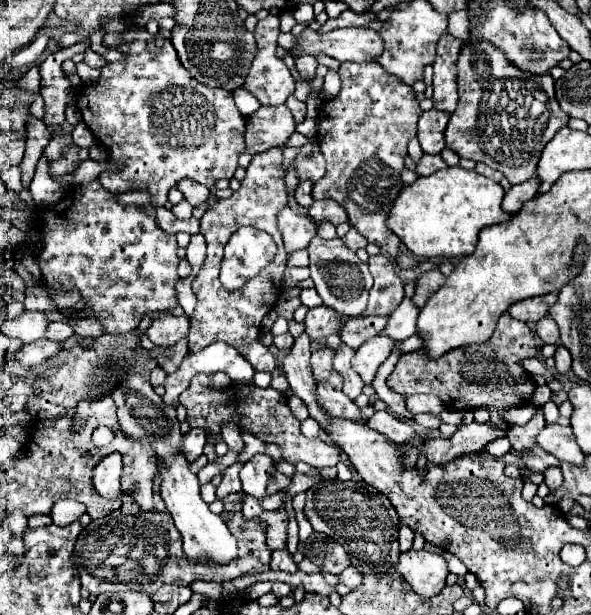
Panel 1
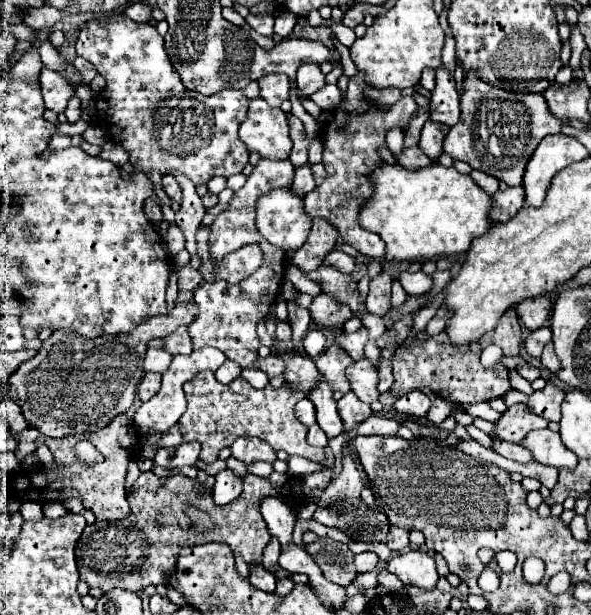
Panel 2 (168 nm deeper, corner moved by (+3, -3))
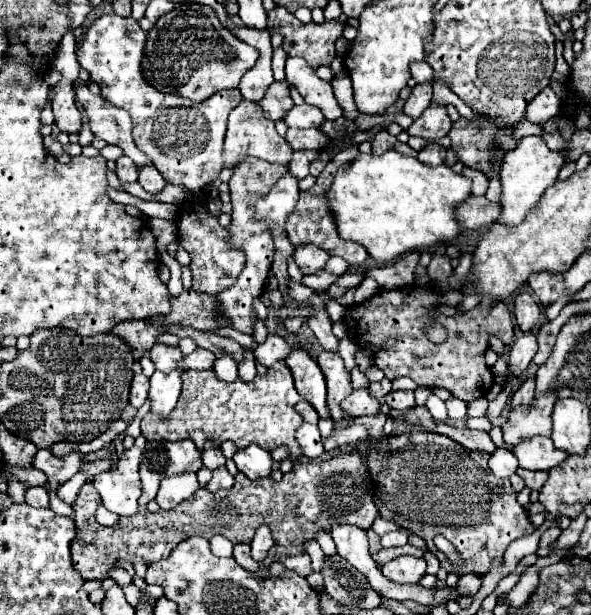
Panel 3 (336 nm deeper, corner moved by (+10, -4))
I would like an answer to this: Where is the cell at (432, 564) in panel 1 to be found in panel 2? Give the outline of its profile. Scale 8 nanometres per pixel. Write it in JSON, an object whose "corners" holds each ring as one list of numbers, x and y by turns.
{"corners":[[409,551,409,553,393,557,387,563,387,569,395,573,405,585,415,585,425,591,435,589,439,579,435,569,435,559,421,551]]}

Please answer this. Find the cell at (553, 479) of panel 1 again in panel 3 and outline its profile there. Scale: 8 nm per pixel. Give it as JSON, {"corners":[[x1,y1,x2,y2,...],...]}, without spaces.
{"corners":[[518,468,516,474,524,478,524,482,530,490,540,490,544,486,546,478,548,478,548,472,528,472,528,470,522,470,522,468]]}

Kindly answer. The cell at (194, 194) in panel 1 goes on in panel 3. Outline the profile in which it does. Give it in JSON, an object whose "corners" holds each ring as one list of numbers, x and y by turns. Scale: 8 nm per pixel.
{"corners":[[142,166,138,168,138,184,150,194,158,194,164,188,166,180,156,172,154,166]]}

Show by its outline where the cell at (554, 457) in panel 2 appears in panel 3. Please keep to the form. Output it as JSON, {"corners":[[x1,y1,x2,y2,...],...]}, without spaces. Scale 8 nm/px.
{"corners":[[536,436,532,440,526,440,514,448,514,456,520,462,520,468,526,470,550,470,562,460,566,460,566,452,556,450,550,438]]}

